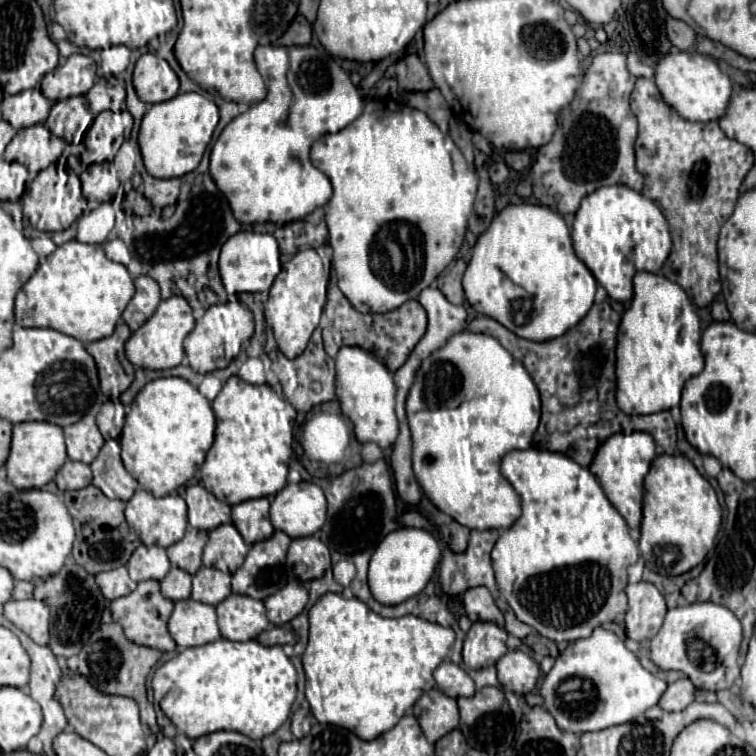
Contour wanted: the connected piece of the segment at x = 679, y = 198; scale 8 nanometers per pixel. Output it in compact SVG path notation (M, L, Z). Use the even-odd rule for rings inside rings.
M637 78L633 94L631 94L631 110L639 120L639 136L635 142L635 154L637 154L637 170L645 176L645 188L641 190L645 196L657 202L657 206L663 210L669 230L673 236L673 250L681 260L681 268L677 274L677 284L691 296L691 302L699 308L705 308L713 302L713 298L719 294L721 284L719 282L719 268L717 268L717 236L723 226L723 222L733 212L735 204L727 204L727 200L737 200L735 188L743 182L747 172L753 166L753 152L735 142L729 140L717 120L711 122L689 122L681 118L671 106L667 106L653 82L653 78Z

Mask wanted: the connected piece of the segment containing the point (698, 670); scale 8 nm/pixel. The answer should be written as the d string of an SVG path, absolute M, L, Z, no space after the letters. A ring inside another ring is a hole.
M711 602L687 604L667 612L661 630L651 638L651 660L661 670L685 672L695 688L717 692L729 688L739 676L739 644L741 624L731 610Z

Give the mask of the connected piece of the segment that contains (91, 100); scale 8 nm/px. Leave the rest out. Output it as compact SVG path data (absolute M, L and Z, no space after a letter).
M116 78L100 79L95 86L87 92L85 98L87 98L89 110L93 112L94 119L106 110L112 112L126 110L124 108L126 99L125 86Z

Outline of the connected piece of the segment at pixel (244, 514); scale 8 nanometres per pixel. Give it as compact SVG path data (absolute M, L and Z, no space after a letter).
M255 498L245 500L243 504L235 504L231 510L231 520L235 528L239 528L239 534L247 544L261 542L273 534L273 526L269 522L269 500L267 498Z

